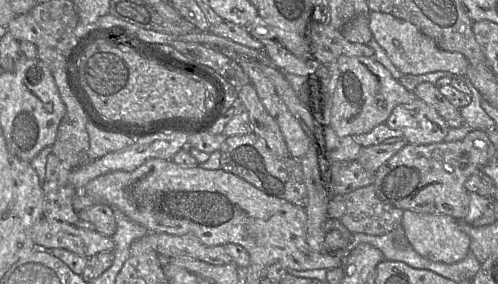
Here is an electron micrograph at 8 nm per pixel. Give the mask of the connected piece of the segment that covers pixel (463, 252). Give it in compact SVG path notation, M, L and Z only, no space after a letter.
M404 210L401 228L411 247L428 259L454 264L463 260L470 252L470 238L464 232L461 222L444 214L425 214Z

